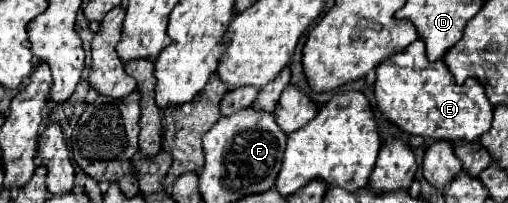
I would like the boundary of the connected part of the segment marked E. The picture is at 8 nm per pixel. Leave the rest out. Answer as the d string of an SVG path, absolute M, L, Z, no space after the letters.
M414 41L404 53L396 53L384 65L376 67L374 83L376 107L408 135L430 137L434 141L466 141L480 139L492 123L492 105L484 97L484 87L472 79L464 85L456 85L452 73L448 73L444 61L426 61L424 43Z

